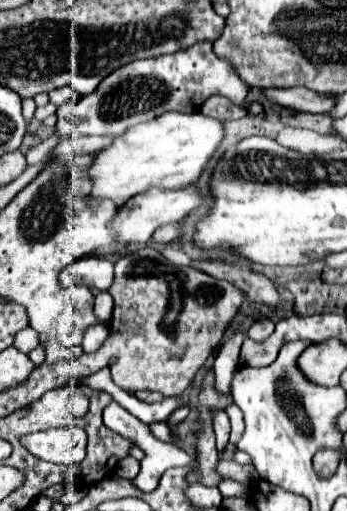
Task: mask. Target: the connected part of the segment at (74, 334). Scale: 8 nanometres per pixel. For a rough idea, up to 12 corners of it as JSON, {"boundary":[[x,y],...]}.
{"boundary":[[89,287],[65,289],[69,315],[57,323],[57,340],[71,349],[85,329],[101,321],[93,315]]}

